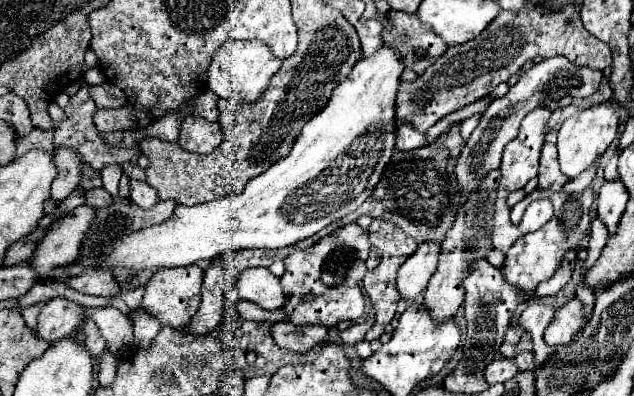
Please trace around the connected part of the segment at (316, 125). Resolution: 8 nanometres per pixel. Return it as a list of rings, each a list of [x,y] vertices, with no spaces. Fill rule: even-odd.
[[[380,47],[374,57],[360,59],[350,75],[334,89],[330,95],[328,105],[312,117],[300,135],[288,157],[276,161],[268,171],[250,179],[242,193],[218,197],[208,203],[200,203],[194,207],[176,205],[176,213],[154,227],[146,227],[142,231],[130,233],[122,237],[110,255],[100,257],[98,261],[82,261],[86,267],[102,265],[102,267],[132,267],[132,269],[156,269],[156,267],[186,267],[194,265],[204,259],[214,259],[226,255],[228,251],[242,251],[242,249],[282,249],[294,245],[306,237],[312,237],[320,229],[328,227],[330,223],[346,217],[348,213],[356,211],[372,193],[374,185],[378,183],[386,163],[394,153],[394,99],[396,89],[400,83],[400,73],[404,65],[398,61],[398,55],[392,49]]]

